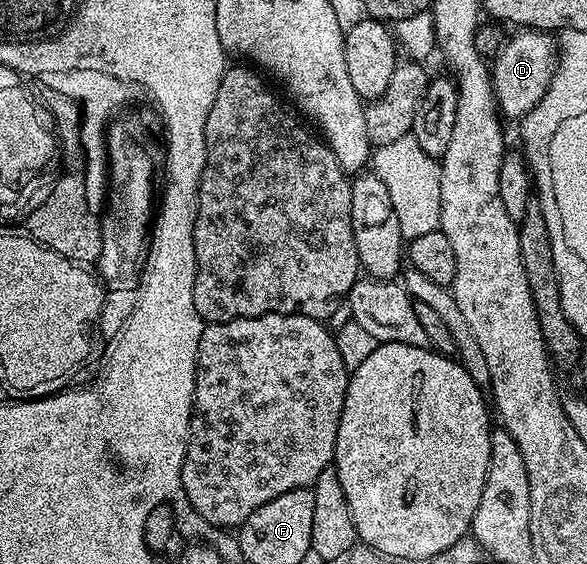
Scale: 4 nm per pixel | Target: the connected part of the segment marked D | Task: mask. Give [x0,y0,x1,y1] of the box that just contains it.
[490,29,557,120]

